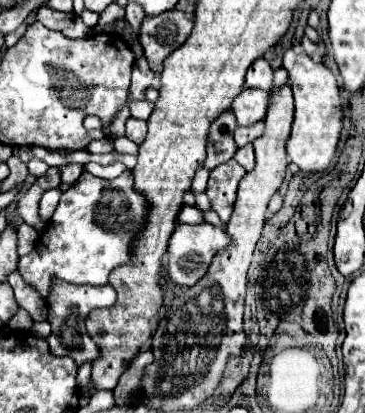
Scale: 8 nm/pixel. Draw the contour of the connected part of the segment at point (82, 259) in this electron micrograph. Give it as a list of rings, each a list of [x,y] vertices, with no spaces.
[[[130,169],[112,181],[84,171],[78,181],[62,193],[60,203],[46,231],[40,233],[34,251],[20,257],[18,273],[44,301],[50,297],[54,279],[72,285],[104,285],[108,283],[112,269],[126,265],[132,259],[132,245],[144,231],[148,209],[150,201],[136,191]]]

